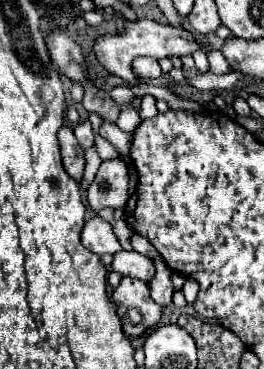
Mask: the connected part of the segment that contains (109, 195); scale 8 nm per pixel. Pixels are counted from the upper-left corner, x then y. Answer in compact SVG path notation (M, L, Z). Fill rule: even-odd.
M112 158L100 164L94 182L88 188L88 202L94 212L102 208L124 208L128 200L128 166L124 160Z

